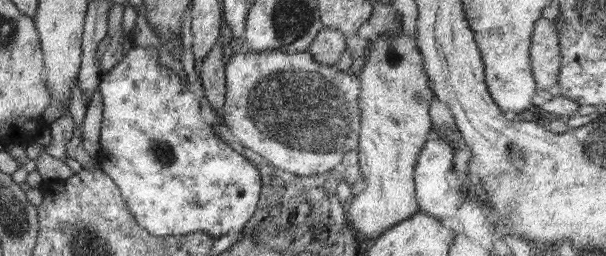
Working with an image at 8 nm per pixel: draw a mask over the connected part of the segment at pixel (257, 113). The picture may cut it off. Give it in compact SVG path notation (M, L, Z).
M248 51L247 54L236 54L230 58L226 64L226 94L225 103L223 104L223 120L225 125L231 130L231 133L237 138L238 142L249 150L252 150L257 159L265 159L268 165L273 166L274 170L281 170L288 177L297 179L300 176L309 176L327 174L333 170L333 167L341 163L344 156L352 150L358 150L359 147L359 128L360 128L360 76L354 75L353 72L340 71L338 66L327 66L316 63L312 59L310 52L284 53L281 51Z

